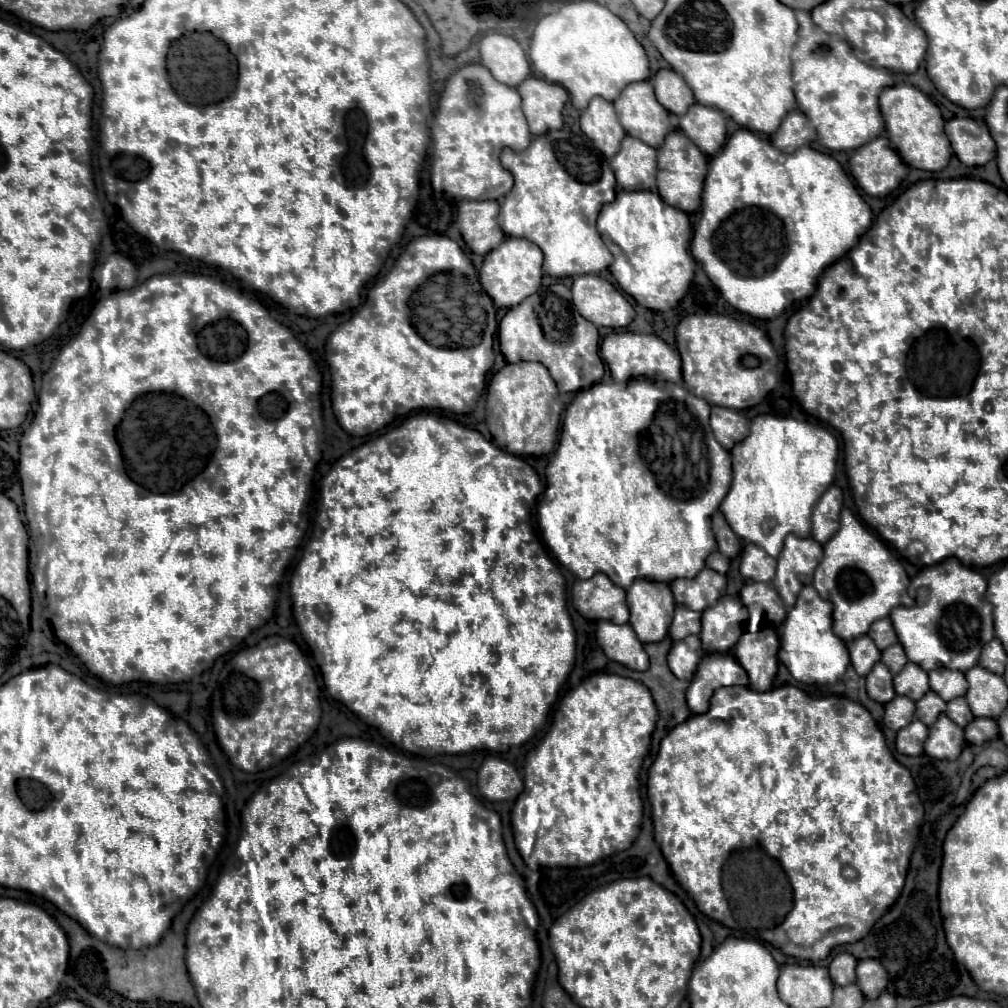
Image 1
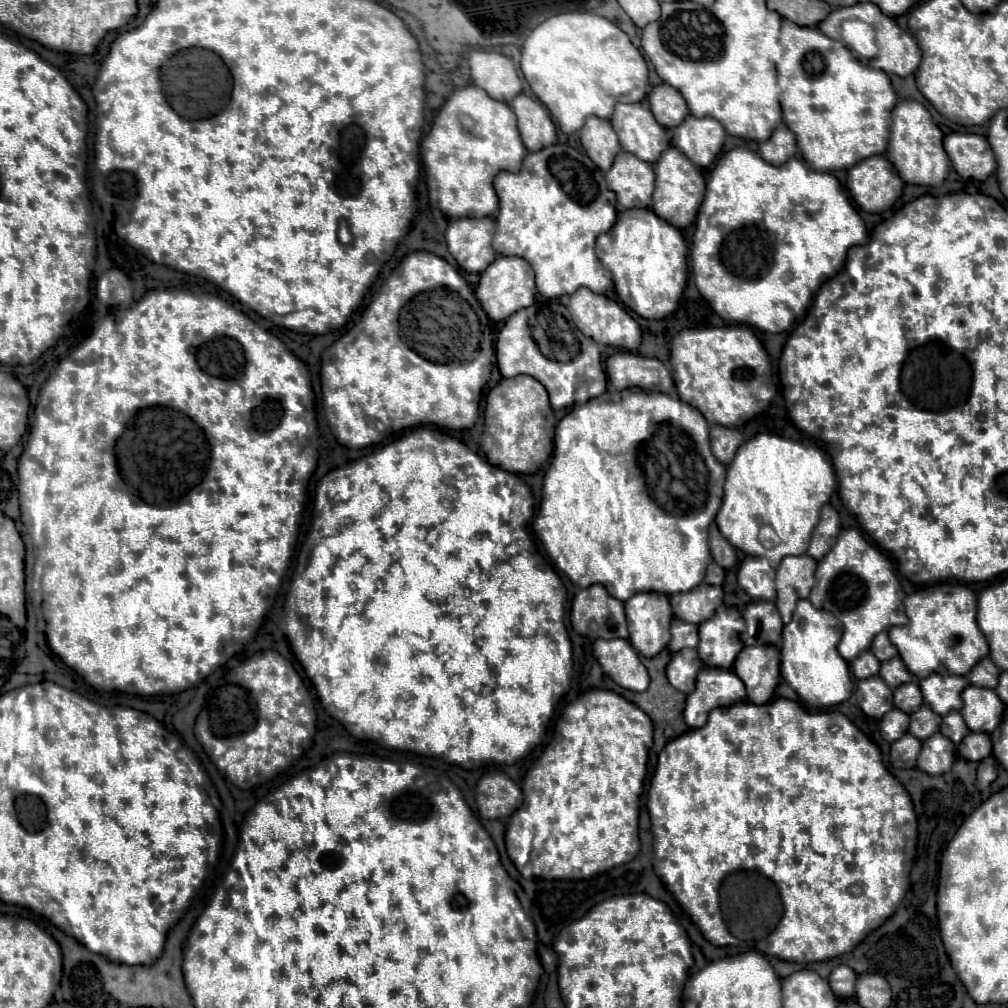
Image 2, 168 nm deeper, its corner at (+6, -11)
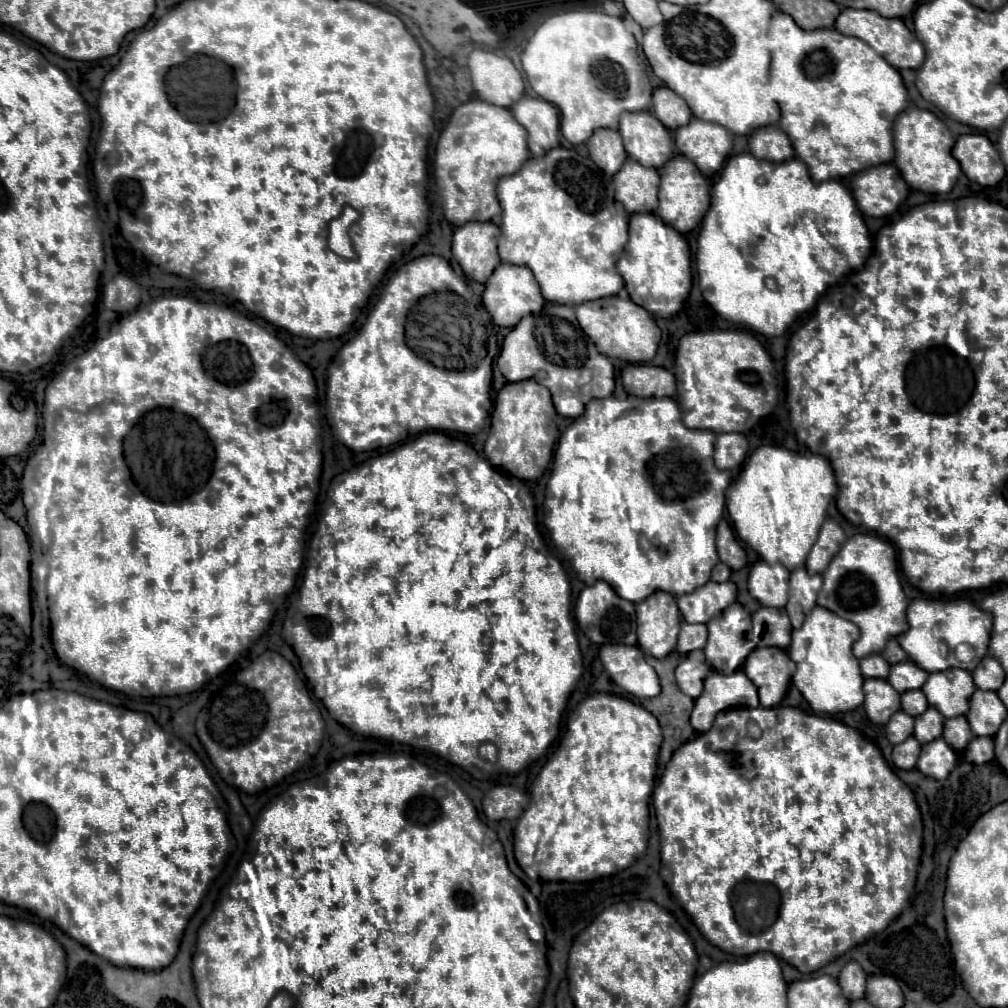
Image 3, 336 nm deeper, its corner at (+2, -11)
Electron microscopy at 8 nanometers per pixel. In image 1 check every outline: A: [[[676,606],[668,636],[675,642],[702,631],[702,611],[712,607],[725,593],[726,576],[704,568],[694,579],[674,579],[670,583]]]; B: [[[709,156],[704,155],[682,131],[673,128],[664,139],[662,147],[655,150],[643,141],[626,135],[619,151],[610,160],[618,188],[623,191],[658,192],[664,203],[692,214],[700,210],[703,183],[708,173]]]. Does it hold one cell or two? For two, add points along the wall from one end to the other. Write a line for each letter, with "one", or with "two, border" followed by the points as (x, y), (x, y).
A: two, border (676, 604), (685, 604), (693, 610), (701, 612)
B: two, border (657, 150), (655, 167), (655, 188), (657, 190)

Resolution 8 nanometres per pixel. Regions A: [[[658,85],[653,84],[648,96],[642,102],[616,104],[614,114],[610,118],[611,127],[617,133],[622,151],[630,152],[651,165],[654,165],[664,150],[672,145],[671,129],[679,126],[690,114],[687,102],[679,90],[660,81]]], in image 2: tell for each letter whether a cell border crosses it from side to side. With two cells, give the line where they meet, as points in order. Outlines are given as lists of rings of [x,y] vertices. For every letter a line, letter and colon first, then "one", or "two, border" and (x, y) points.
A: two, border (646, 100), (653, 117), (670, 130)

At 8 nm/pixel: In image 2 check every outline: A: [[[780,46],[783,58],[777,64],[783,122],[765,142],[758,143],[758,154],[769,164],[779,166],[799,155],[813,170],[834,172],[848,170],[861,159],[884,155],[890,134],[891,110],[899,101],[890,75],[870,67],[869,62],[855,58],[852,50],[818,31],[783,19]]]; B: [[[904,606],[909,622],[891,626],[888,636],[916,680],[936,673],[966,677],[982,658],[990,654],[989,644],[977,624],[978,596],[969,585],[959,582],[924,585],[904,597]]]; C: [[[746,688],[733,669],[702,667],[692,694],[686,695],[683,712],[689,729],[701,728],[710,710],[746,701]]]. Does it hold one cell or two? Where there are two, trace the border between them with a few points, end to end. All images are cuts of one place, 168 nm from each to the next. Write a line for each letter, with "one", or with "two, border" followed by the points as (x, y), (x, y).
A: two, border (782, 122), (792, 132), (799, 153)
B: one
C: one

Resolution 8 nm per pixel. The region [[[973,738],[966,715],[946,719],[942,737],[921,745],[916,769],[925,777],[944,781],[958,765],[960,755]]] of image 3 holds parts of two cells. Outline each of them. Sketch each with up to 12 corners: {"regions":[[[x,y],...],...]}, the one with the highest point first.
{"regions":[[[966,715],[946,719],[942,737],[963,754],[974,738]],[[943,737],[921,745],[916,769],[944,781],[960,754]]]}

